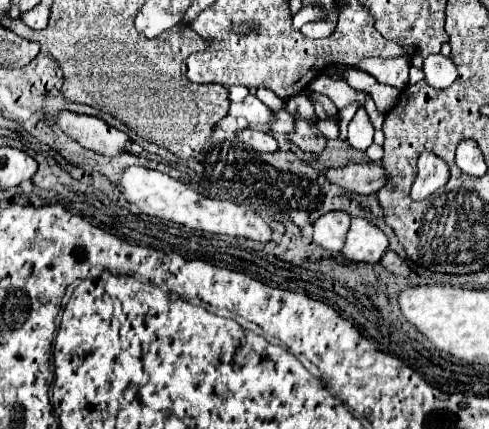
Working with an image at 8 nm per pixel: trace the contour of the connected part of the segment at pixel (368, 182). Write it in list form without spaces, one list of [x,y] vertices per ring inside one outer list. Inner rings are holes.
[[[347,164],[343,168],[327,168],[323,174],[329,182],[355,194],[375,194],[387,182],[381,164]]]

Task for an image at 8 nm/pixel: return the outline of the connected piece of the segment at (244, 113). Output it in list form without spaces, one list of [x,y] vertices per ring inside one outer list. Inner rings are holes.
[[[249,94],[243,102],[239,102],[239,104],[231,104],[231,108],[229,108],[229,114],[231,116],[235,116],[235,118],[245,118],[247,122],[249,122],[249,126],[251,128],[257,128],[257,130],[261,130],[261,132],[265,132],[267,128],[271,128],[271,124],[275,124],[275,120],[277,120],[277,116],[275,116],[275,112],[271,110],[271,108],[267,108],[257,96],[253,96],[253,94]]]

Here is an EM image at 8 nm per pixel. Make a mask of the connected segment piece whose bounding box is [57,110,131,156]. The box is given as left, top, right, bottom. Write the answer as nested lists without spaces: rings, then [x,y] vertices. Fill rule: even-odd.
[[[65,110],[65,112],[57,114],[57,124],[69,138],[73,138],[81,146],[95,150],[99,154],[105,154],[105,156],[119,154],[119,152],[127,150],[127,146],[131,144],[127,134],[119,132],[117,128],[105,124],[103,120],[99,120],[95,116],[83,116],[83,114]]]

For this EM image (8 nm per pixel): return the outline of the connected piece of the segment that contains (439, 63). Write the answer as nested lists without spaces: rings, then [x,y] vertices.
[[[437,54],[437,56],[429,56],[425,58],[423,64],[423,72],[425,72],[425,80],[429,86],[433,88],[447,88],[453,84],[453,80],[457,78],[457,68],[451,62],[451,58]]]

